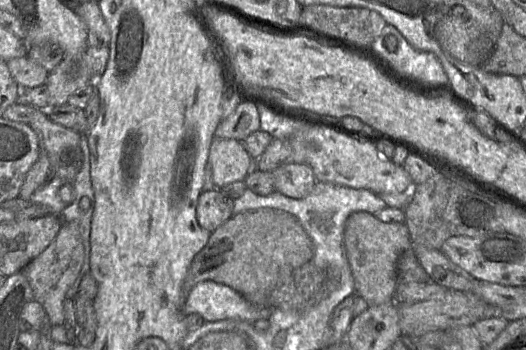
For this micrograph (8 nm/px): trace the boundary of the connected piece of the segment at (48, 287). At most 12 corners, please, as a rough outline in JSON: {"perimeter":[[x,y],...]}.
{"perimeter":[[64,222],[51,244],[20,271],[50,327],[82,262],[78,227]]}

